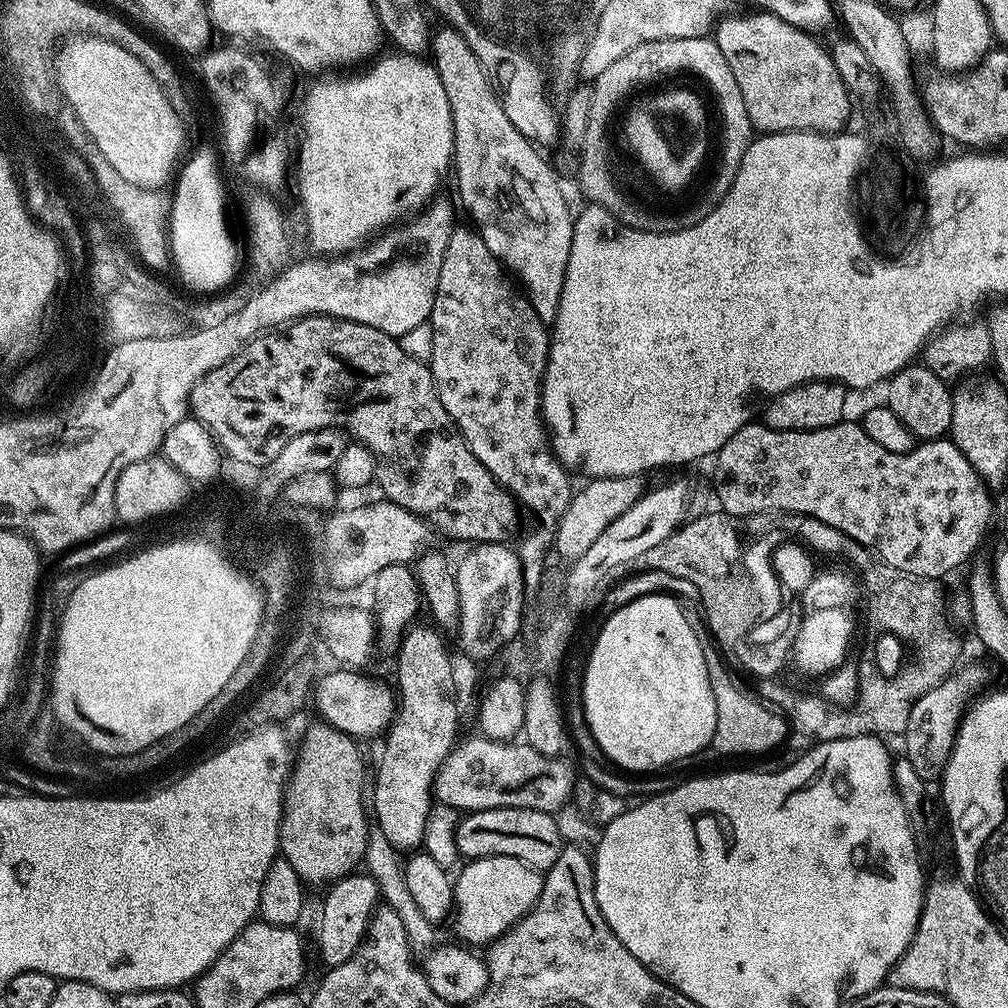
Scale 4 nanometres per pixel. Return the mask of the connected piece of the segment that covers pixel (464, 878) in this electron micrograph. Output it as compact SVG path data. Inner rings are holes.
M478 857L469 859L465 864L460 873L455 873L452 890L454 919L451 924L453 923L452 928L456 931L455 939L468 946L488 946L493 940L509 932L535 906L542 894L544 877L516 857Z

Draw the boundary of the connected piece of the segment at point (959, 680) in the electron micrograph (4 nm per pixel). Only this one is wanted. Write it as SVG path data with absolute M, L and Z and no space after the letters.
M968 664L964 669L962 668L952 672L937 688L922 694L911 703L909 722L914 726L914 730L916 728L916 733L908 740L906 758L917 770L939 769L943 765L952 752L956 732L960 728L960 721L964 719L970 701L985 687L983 684L988 680L986 665Z

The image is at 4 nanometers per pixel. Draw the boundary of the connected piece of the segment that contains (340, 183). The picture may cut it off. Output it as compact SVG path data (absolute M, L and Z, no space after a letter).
M397 51L395 55L381 55L379 58L373 59L369 63L373 64L365 72L358 73L357 76L317 75L320 77L305 90L304 97L300 100L300 149L297 152L295 149L294 152L294 180L296 176L296 192L300 195L301 206L304 207L304 220L308 223L308 240L312 243L313 250L316 251L313 253L347 254L359 249L369 238L391 229L397 222L404 222L415 217L417 213L437 199L439 192L436 191L439 190L444 175L447 172L449 175L450 169L453 167L456 154L454 122L450 114L450 102L446 102L446 89L442 86L442 78L438 78L436 65L425 59L423 55L408 55L401 51Z

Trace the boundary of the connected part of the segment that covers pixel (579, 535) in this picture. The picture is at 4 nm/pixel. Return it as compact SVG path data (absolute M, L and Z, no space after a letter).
M643 475L615 476L601 480L589 479L588 485L581 492L579 489L573 495L570 506L562 514L560 523L556 526L555 555L557 552L565 562L582 558L582 554L586 554L586 550L594 542L594 538L598 538L598 534L602 534L602 530L606 530L606 526L610 526L610 522L614 522L614 518L626 514L626 510L630 510L630 506L634 506L634 502L646 490L644 480Z

